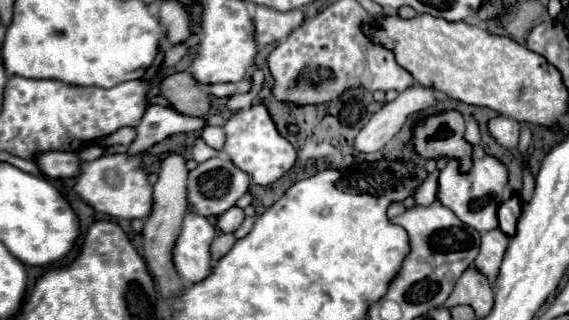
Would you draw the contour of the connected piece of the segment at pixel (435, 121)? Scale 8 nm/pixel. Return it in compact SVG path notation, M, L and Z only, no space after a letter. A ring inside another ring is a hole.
M443 112L421 120L415 128L413 144L423 158L441 154L461 160L461 170L471 168L471 144L463 140L465 120L459 112Z

